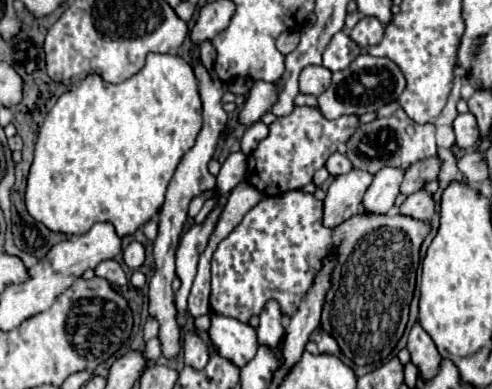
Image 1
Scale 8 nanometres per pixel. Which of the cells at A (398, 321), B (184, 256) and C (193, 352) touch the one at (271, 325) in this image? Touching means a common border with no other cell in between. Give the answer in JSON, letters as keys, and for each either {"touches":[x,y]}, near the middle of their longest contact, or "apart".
{"A":{"touches":[278,307]},"B":"apart","C":"apart"}

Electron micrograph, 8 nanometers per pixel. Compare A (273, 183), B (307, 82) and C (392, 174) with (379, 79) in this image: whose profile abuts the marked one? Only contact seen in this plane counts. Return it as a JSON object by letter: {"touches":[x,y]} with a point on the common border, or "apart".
{"A":{"touches":[336,117]},"B":{"touches":[328,87]},"C":"apart"}

